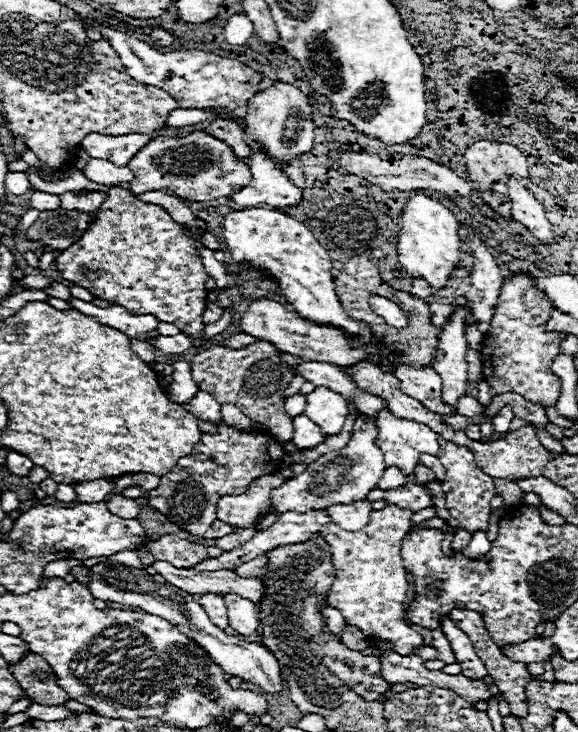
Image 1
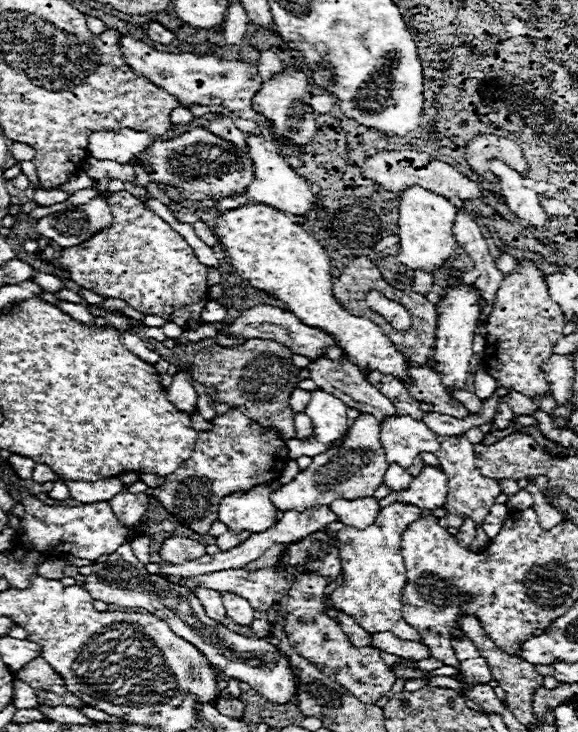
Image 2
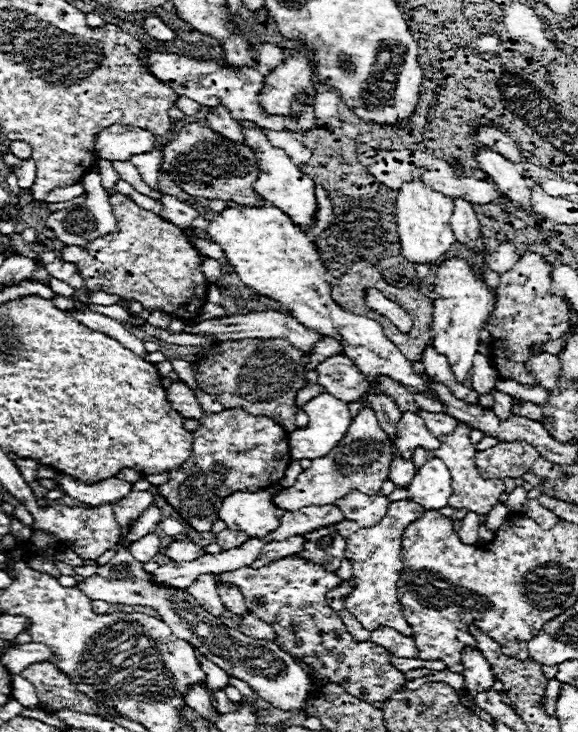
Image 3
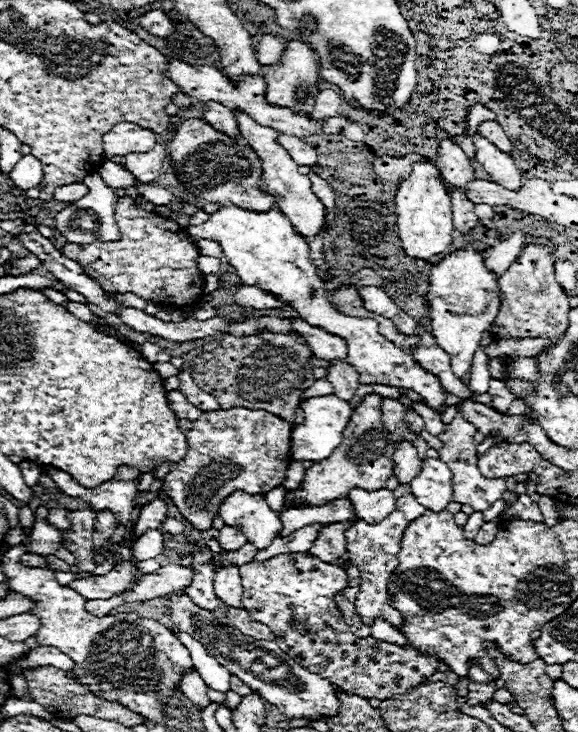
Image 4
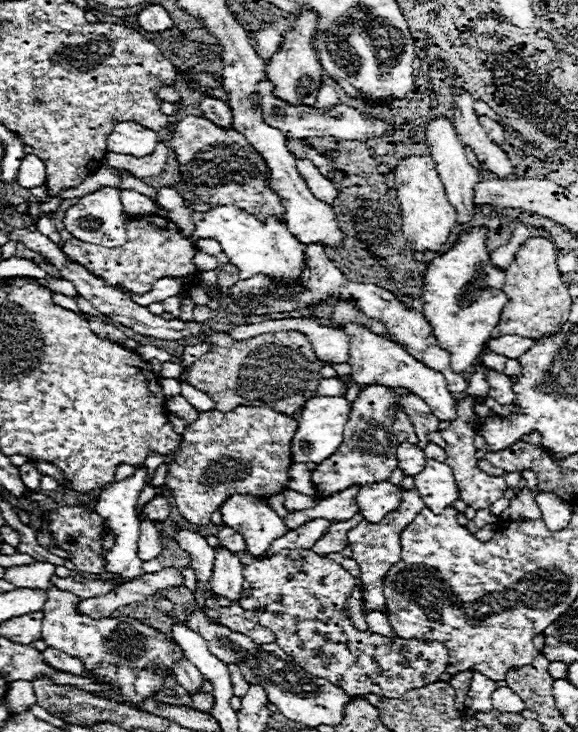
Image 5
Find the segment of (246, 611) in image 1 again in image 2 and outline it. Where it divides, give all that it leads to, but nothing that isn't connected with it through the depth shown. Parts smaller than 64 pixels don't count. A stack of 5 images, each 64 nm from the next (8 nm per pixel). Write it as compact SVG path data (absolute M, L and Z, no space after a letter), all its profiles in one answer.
M220 592L220 594L224 600L224 606L226 606L226 614L238 624L250 626L252 618L254 618L254 610L250 608L248 600L238 594L232 594L232 592Z

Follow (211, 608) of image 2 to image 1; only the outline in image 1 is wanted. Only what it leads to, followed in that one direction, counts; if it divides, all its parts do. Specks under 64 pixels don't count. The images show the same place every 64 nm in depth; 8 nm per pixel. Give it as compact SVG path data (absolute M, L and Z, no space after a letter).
M208 592L208 594L200 594L198 600L200 600L200 604L206 608L210 620L212 620L216 626L220 626L220 628L226 630L226 628L228 628L228 610L226 610L226 606L224 606L222 596Z

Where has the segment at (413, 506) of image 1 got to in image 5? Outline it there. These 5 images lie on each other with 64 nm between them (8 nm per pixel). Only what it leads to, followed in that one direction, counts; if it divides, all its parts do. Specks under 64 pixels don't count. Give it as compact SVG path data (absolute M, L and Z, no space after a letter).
M428 458L424 470L416 474L414 488L420 492L426 508L430 508L436 514L440 514L444 508L448 508L452 502L460 498L456 480L448 464L432 458Z

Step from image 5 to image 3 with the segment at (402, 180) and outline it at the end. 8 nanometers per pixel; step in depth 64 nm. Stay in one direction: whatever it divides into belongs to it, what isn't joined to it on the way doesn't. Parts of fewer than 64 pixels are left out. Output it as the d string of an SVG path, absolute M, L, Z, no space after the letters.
M416 170L416 176L412 182L404 182L398 190L396 198L396 222L398 222L398 236L402 244L402 256L408 262L414 264L432 264L436 258L446 254L450 246L456 242L452 228L450 228L450 216L454 212L454 204L448 196L442 192L432 190L430 186L424 186L420 180L422 170Z

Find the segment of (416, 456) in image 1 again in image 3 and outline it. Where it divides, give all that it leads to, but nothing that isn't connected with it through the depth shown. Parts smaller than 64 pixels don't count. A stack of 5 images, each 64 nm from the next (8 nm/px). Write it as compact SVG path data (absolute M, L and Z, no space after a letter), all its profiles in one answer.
M404 412L396 428L400 432L392 438L394 454L410 458L416 446L422 446L424 450L436 450L436 448L440 448L440 440L434 438L426 430L424 420L418 414L414 414L414 412Z

